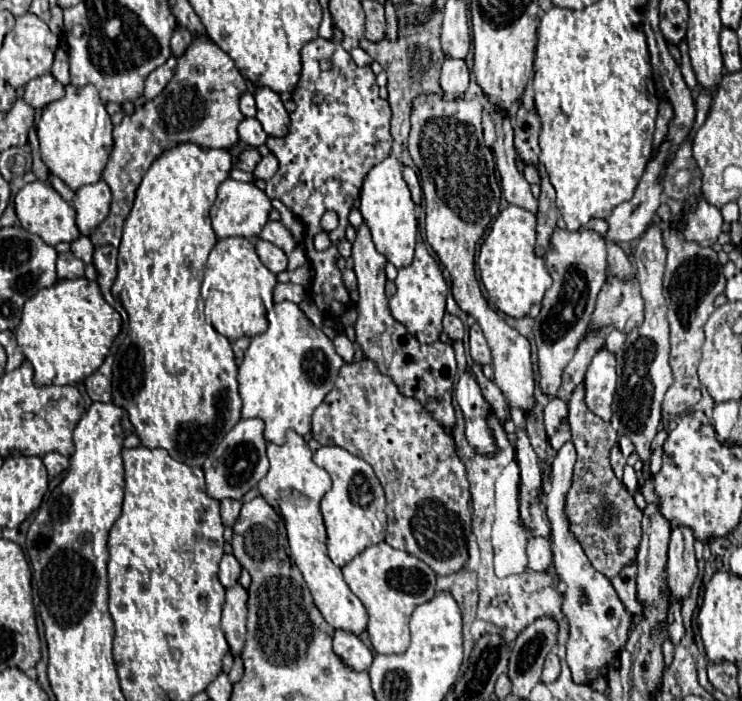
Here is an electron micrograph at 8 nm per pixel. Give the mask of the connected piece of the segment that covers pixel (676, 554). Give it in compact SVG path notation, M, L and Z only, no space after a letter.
M680 527L672 531L666 573L668 573L670 595L676 601L684 601L686 597L690 597L690 587L694 585L698 575L692 545L694 545L694 535L690 529Z

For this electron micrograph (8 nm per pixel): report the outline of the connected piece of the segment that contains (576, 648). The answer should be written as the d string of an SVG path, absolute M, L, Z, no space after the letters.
M568 441L558 451L552 463L552 489L546 495L546 515L552 527L550 541L552 541L552 553L554 553L554 567L558 577L564 579L568 585L564 593L564 605L562 605L562 611L570 617L570 639L566 643L566 649L568 649L566 661L572 671L572 679L576 683L586 683L590 673L600 675L602 665L610 665L618 657L618 653L626 643L632 617L626 613L610 581L590 565L588 557L584 555L584 549L580 547L578 539L570 531L570 523L566 515L566 495L568 495L568 487L572 487L574 463L576 463L576 449L572 441Z

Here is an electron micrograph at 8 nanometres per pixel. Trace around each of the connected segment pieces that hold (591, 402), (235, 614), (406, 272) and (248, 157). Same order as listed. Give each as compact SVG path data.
M602 347L584 377L586 383L586 405L592 413L602 417L604 421L610 421L612 417L612 399L616 393L616 355Z
M238 583L226 591L226 603L222 611L222 631L234 657L242 653L246 641L246 615L248 615L246 601L248 593Z
M422 241L416 245L416 255L410 267L398 269L396 277L396 287L398 291L390 299L390 313L392 317L406 327L406 331L416 337L420 343L434 343L438 341L442 333L442 317L446 313L446 295L448 295L448 285L442 277L442 271L438 263L432 259L432 255L426 251Z
M246 149L240 157L238 157L238 169L242 169L242 171L248 171L248 173L252 173L254 171L254 167L256 167L256 163L260 161L262 157L260 157L260 153L258 153L258 149Z

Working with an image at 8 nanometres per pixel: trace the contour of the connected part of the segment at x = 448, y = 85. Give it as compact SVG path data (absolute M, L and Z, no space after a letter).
M446 57L442 65L442 75L440 75L440 85L448 97L460 97L468 89L468 67L466 61L460 59L450 59Z

